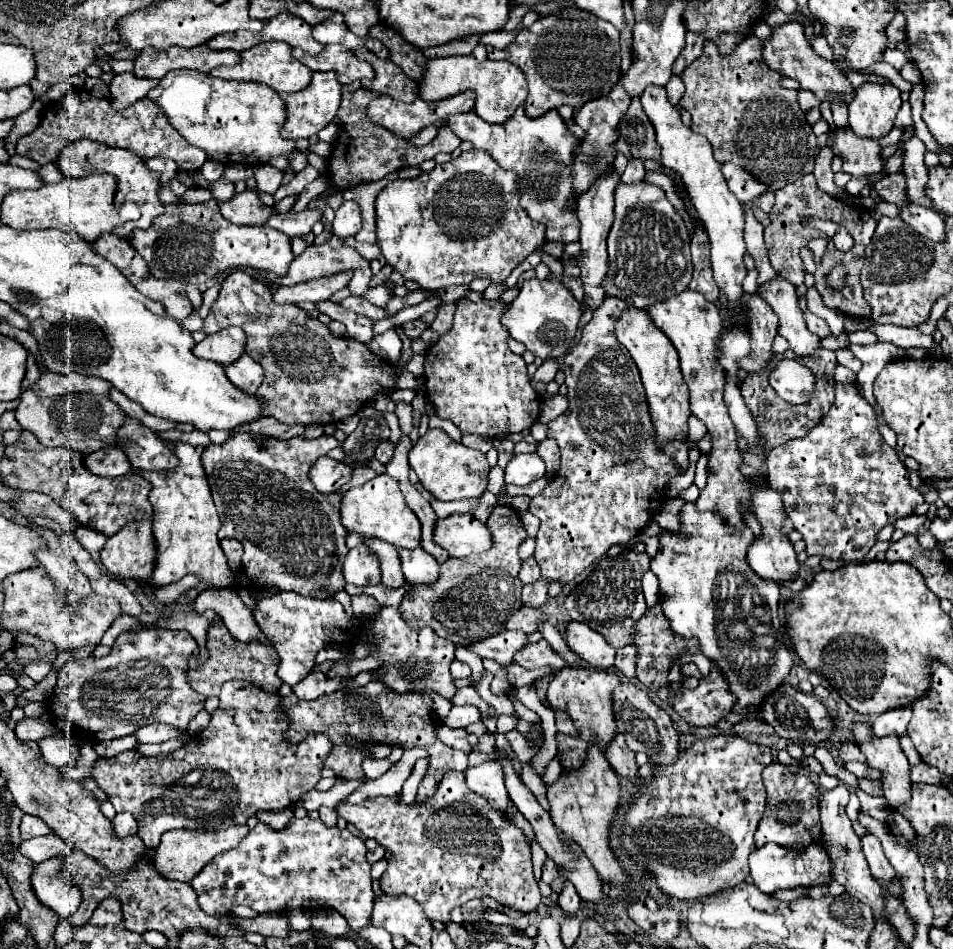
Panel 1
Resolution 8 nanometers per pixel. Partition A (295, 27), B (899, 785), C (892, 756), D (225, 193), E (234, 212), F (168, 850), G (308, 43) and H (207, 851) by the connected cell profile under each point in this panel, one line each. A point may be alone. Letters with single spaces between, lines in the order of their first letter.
A G
B C
D
E
F H

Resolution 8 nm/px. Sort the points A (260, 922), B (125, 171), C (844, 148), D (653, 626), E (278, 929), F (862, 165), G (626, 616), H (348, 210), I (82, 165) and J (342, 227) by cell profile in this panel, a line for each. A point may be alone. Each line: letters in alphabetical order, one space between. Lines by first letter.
A E
B I
C F
D
G
H J

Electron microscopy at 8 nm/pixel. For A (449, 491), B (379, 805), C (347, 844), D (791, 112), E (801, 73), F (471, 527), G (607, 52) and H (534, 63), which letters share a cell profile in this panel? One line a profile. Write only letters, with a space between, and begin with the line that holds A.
A
B
C
D
E
F
G H

